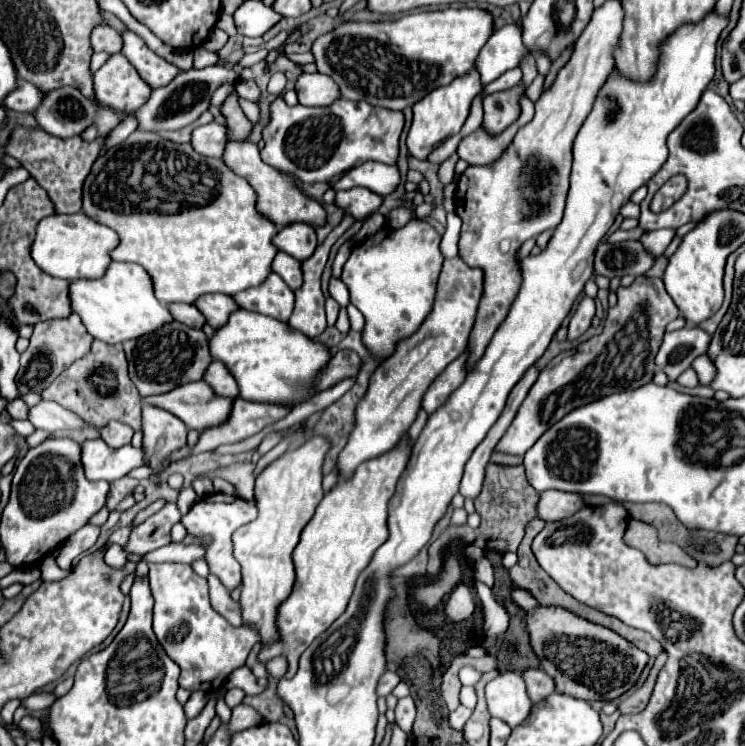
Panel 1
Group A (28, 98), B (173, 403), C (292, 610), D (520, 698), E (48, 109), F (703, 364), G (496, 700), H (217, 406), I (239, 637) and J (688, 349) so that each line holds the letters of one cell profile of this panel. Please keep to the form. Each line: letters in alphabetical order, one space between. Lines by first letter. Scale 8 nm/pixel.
A
B H
C
D G
E
F
I
J

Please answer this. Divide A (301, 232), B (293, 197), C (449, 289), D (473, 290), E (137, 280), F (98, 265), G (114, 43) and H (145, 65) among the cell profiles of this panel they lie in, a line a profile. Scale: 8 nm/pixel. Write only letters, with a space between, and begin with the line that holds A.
A
B
C D
E
F
G
H

